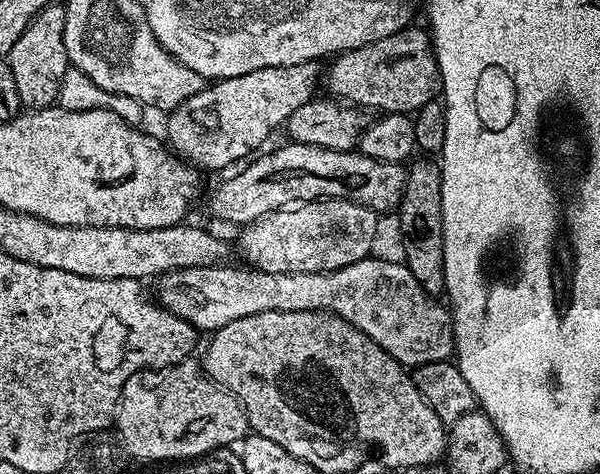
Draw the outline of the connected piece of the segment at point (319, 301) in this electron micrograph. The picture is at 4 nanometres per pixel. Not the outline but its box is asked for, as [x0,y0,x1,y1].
[156,255,455,367]

